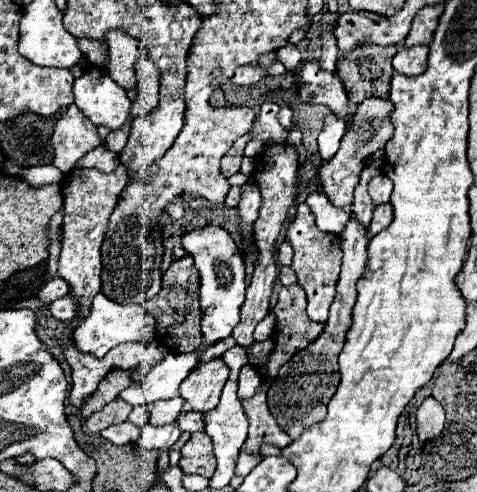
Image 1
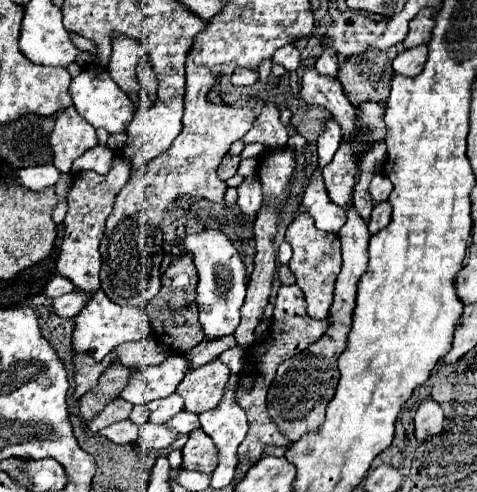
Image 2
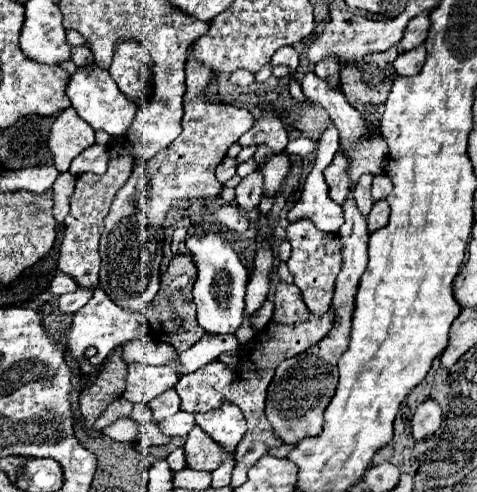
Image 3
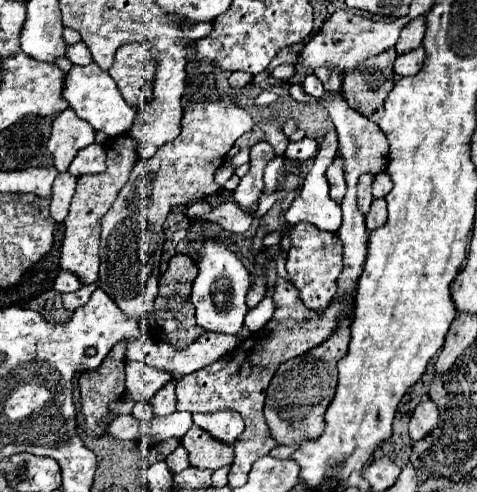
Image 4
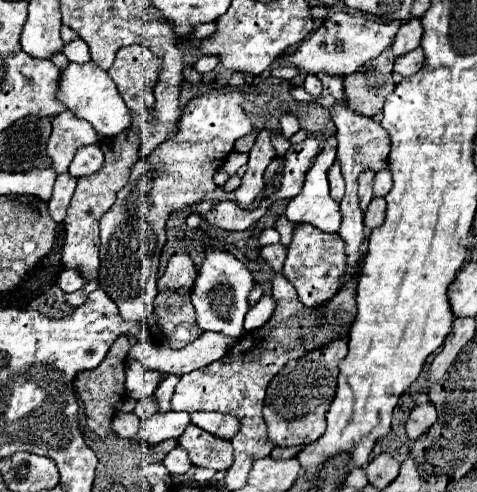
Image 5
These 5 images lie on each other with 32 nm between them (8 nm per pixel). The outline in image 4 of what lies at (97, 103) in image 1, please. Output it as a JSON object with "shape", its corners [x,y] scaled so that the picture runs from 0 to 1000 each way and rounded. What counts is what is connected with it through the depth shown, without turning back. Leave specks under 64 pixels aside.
{"shape":[[[197,126],[180,130],[180,134],[155,130],[151,142],[138,146],[130,199],[143,207],[143,215],[159,228],[164,240],[189,248],[197,264],[218,268],[231,280],[268,268],[268,260],[277,260],[277,252],[281,252],[281,236],[285,236],[281,220],[273,220],[260,207],[256,191],[243,179],[243,167],[231,159],[231,150],[218,146],[214,138],[205,138],[205,130],[197,130]]]}

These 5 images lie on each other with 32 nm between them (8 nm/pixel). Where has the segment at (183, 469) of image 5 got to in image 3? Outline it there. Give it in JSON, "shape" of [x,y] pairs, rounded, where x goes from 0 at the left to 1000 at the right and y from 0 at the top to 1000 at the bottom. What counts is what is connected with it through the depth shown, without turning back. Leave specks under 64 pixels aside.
{"shape":[[[369,911],[365,919],[356,919],[356,927],[352,927],[348,935],[352,935],[361,959],[386,955],[386,951],[390,951],[390,923],[386,923],[386,911]]]}

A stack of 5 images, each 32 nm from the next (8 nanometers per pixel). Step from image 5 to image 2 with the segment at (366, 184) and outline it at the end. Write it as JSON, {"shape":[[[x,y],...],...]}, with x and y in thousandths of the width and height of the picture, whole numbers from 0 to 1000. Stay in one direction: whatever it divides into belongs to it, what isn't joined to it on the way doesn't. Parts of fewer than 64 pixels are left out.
{"shape":[[[759,352],[759,358],[746,370],[746,378],[742,378],[742,402],[738,402],[738,411],[742,411],[742,423],[751,427],[751,435],[763,447],[771,447],[771,439],[780,431],[780,419],[784,419],[780,402],[776,402],[776,390],[771,390],[771,378],[776,378],[784,356],[786,352]]]}

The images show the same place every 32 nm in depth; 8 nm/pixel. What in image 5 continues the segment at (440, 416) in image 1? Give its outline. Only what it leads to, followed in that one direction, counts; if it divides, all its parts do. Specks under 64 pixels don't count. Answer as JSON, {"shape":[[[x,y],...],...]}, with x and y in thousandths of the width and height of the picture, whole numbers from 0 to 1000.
{"shape":[[[881,817],[872,829],[860,837],[860,850],[851,858],[851,882],[860,894],[872,894],[885,878],[893,878],[910,858],[918,841],[914,829],[901,817]]]}

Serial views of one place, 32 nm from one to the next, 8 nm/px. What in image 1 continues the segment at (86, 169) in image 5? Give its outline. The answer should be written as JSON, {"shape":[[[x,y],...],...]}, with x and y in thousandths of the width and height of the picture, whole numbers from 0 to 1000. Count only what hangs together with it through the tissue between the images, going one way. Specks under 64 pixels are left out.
{"shape":[[[205,297],[197,305],[189,305],[176,321],[168,321],[159,329],[159,341],[201,341],[210,350],[235,350],[247,333],[247,317],[239,309],[231,309],[222,297]]]}

